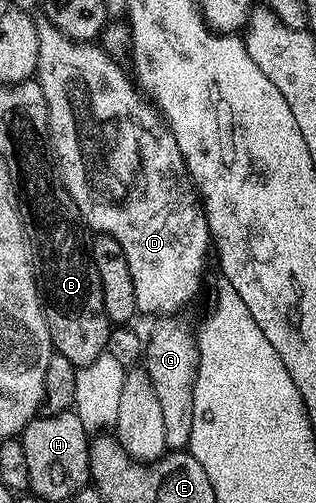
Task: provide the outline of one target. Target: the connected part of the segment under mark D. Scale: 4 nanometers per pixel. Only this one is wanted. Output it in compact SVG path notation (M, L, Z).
M43 21L39 25L36 80L44 92L44 100L48 108L48 116L50 117L48 142L52 147L53 157L56 159L56 169L62 179L62 185L72 196L83 223L91 231L94 229L94 232L98 234L108 235L112 240L116 240L116 244L120 244L120 248L124 248L124 260L128 260L128 272L132 272L132 284L136 288L138 314L142 316L144 314L174 314L177 310L184 309L197 296L198 289L202 286L202 269L206 266L206 253L211 253L212 250L210 229L208 228L204 203L194 188L194 181L190 179L190 173L184 164L184 156L180 152L169 126L166 125L157 109L136 89L131 75L127 71L126 74L98 47L98 44L74 42L48 21Z

